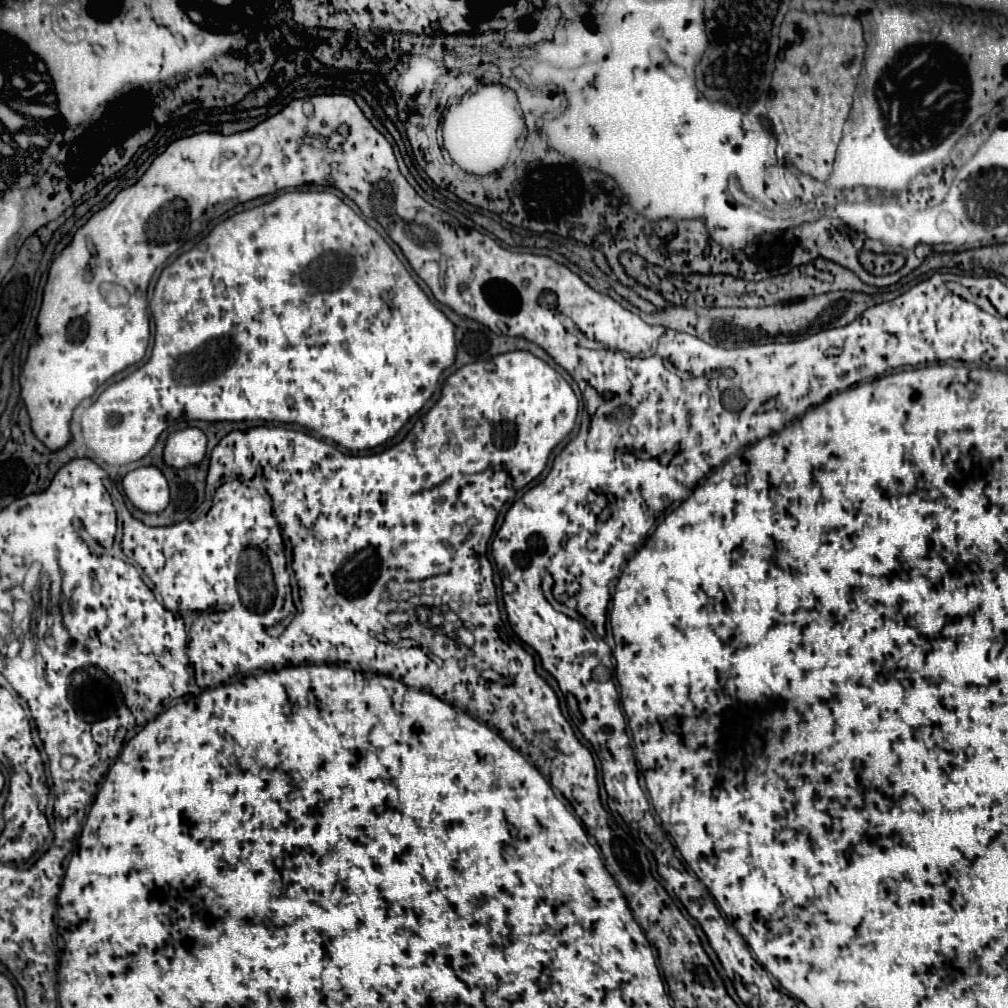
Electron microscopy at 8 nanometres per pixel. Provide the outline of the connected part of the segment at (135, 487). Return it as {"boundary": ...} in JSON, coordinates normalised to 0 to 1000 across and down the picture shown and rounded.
{"boundary":[[[141,462],[123,472],[123,488],[141,508],[161,508],[169,498],[169,486],[163,470],[153,462]]]}

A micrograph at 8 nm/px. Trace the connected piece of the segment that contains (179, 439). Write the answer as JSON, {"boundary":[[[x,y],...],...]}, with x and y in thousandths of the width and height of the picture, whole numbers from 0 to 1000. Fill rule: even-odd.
{"boundary":[[[183,425],[167,431],[163,440],[163,460],[175,466],[198,460],[204,450],[206,435],[198,425]]]}

